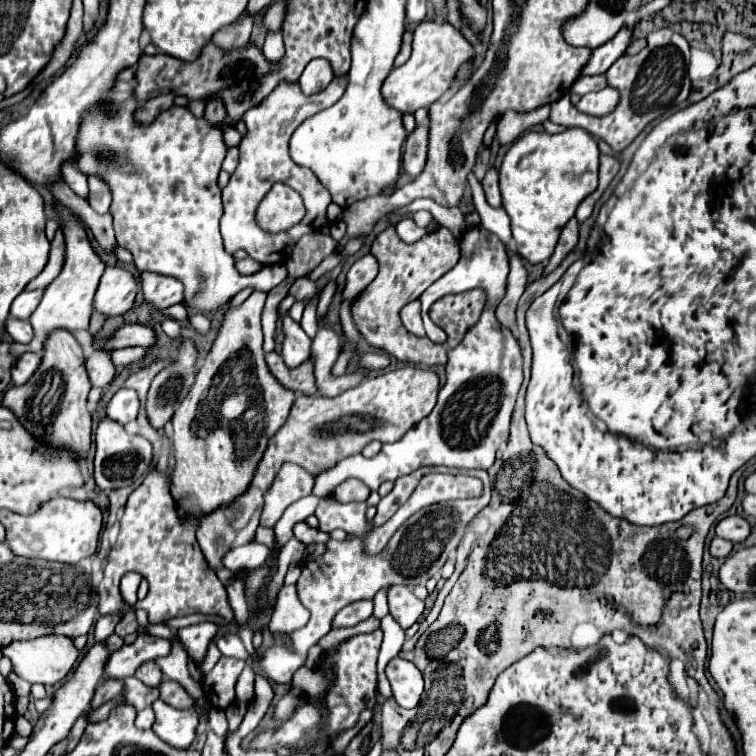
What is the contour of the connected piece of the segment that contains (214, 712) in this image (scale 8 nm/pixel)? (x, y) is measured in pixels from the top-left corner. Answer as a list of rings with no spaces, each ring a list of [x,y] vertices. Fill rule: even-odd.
[[[219,708],[209,710],[209,728],[219,736],[227,734],[227,718],[225,718],[223,710],[219,710]]]

